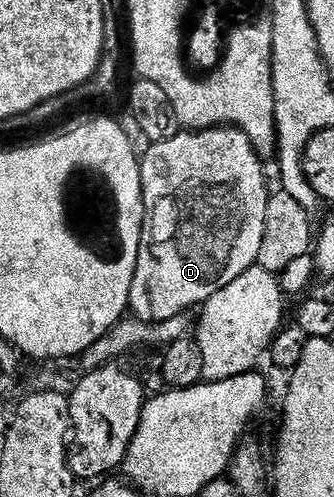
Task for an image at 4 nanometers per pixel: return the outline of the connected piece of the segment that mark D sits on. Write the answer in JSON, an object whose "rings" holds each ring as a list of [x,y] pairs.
{"rings":[[[213,126],[210,130],[193,130],[191,132],[182,132],[178,136],[174,136],[165,142],[154,142],[147,147],[149,150],[143,151],[140,158],[140,175],[142,176],[142,192],[144,193],[144,208],[146,217],[144,220],[144,231],[142,232],[142,240],[140,241],[140,251],[138,252],[138,264],[134,272],[134,284],[130,284],[130,300],[128,301],[128,310],[131,311],[135,317],[140,318],[143,322],[149,324],[154,322],[161,322],[162,320],[170,320],[174,316],[191,311],[191,306],[199,307],[201,304],[210,300],[210,296],[214,296],[216,290],[226,288],[226,284],[231,284],[232,281],[238,280],[238,276],[248,274],[251,271],[251,266],[255,267],[258,263],[258,252],[262,252],[262,236],[266,236],[266,204],[270,197],[270,189],[268,190],[268,178],[264,175],[264,166],[261,155],[257,154],[254,144],[246,136],[246,132],[234,126]]]}

